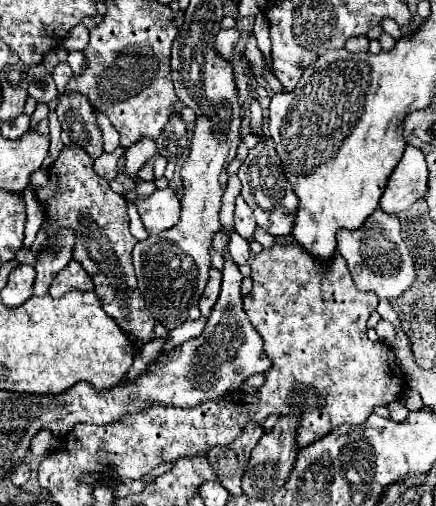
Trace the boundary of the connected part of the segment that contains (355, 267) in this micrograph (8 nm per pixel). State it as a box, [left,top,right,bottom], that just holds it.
[338,210,416,300]

